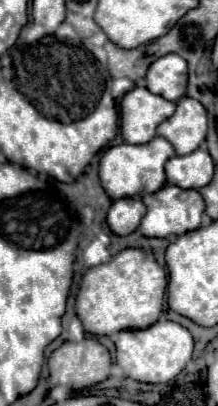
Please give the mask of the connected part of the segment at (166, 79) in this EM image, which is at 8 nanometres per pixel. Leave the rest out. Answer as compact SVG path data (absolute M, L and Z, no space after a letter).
M169 53L159 57L147 71L147 89L167 101L177 101L187 89L187 61L183 57Z

